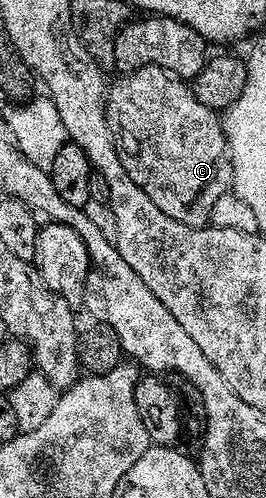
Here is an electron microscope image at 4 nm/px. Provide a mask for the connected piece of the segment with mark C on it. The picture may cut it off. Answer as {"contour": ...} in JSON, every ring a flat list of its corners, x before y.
{"contour":[[153,64,125,72,119,78,107,85,104,113,126,174,162,214,191,228,205,227,211,221,214,202,232,187,232,159,228,157,228,139,217,109,202,106,185,81]]}

